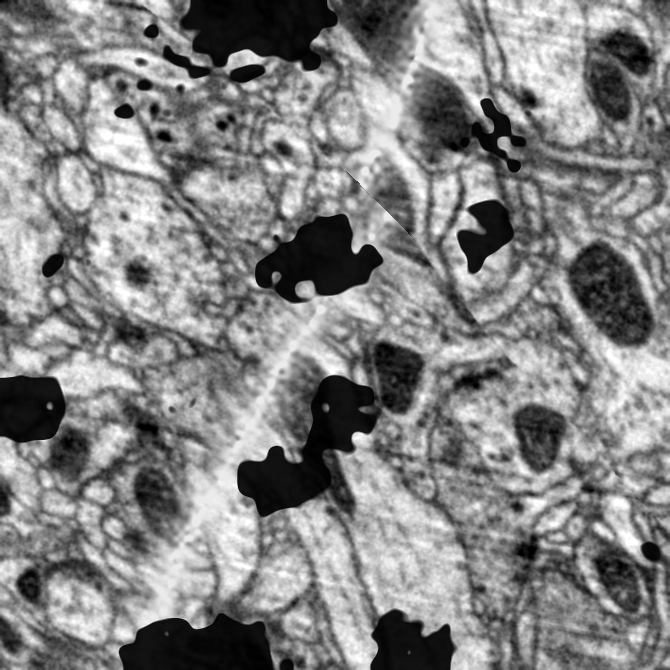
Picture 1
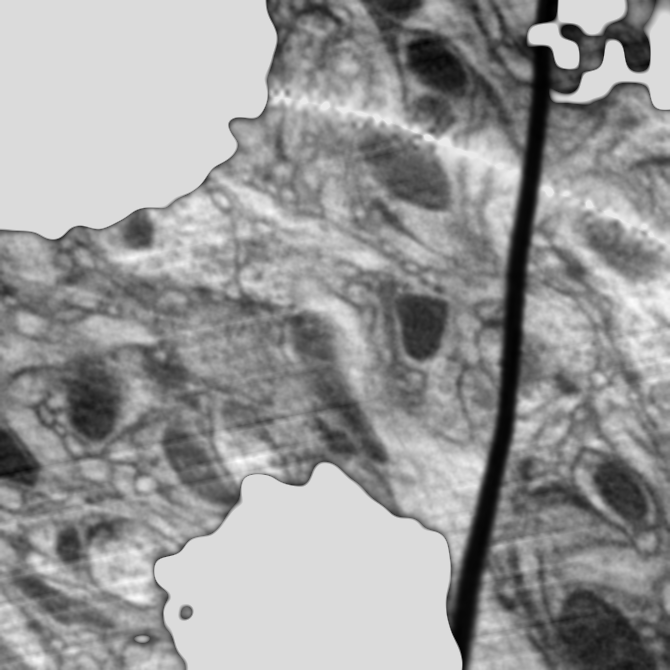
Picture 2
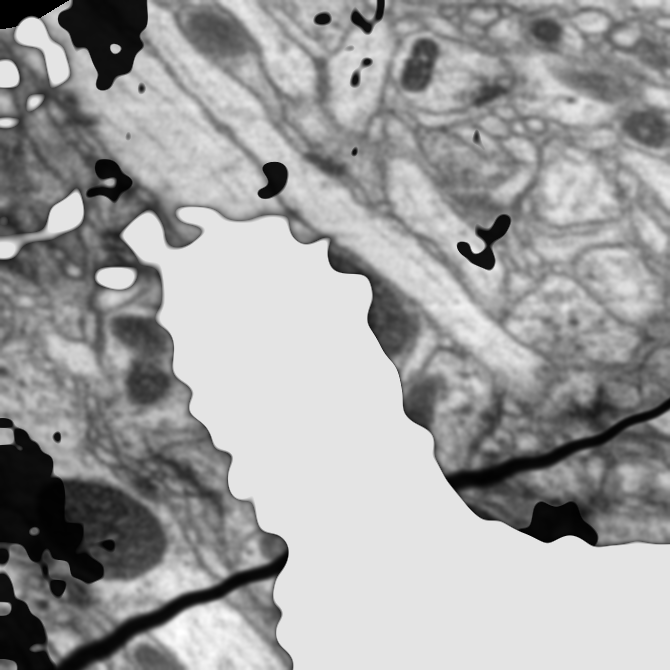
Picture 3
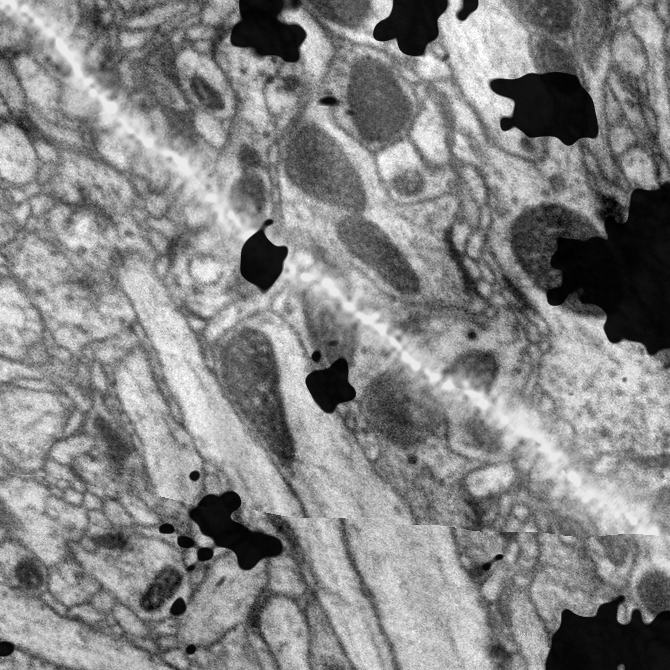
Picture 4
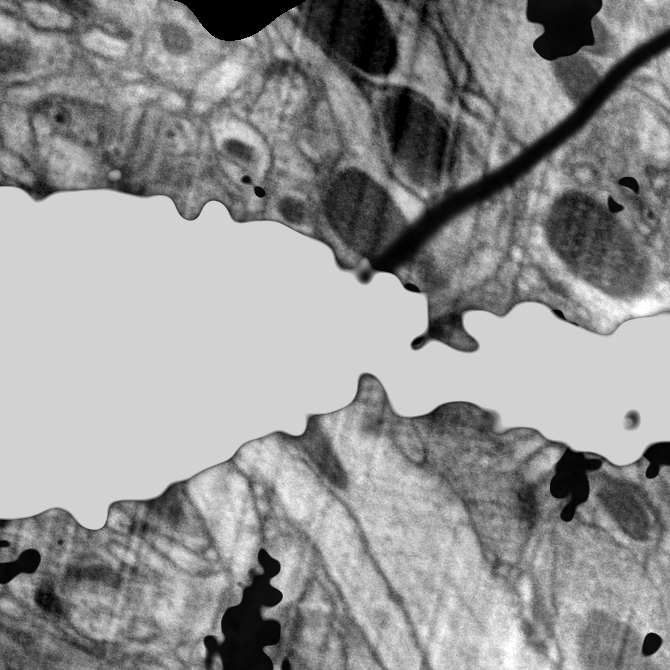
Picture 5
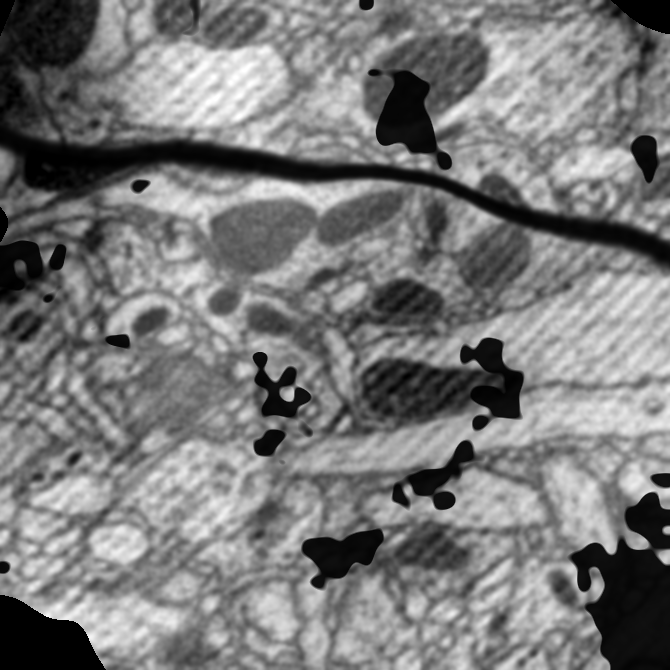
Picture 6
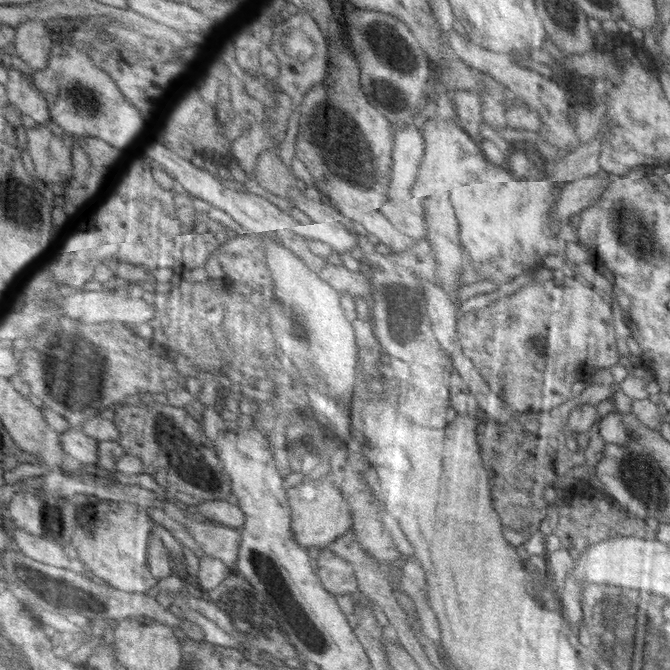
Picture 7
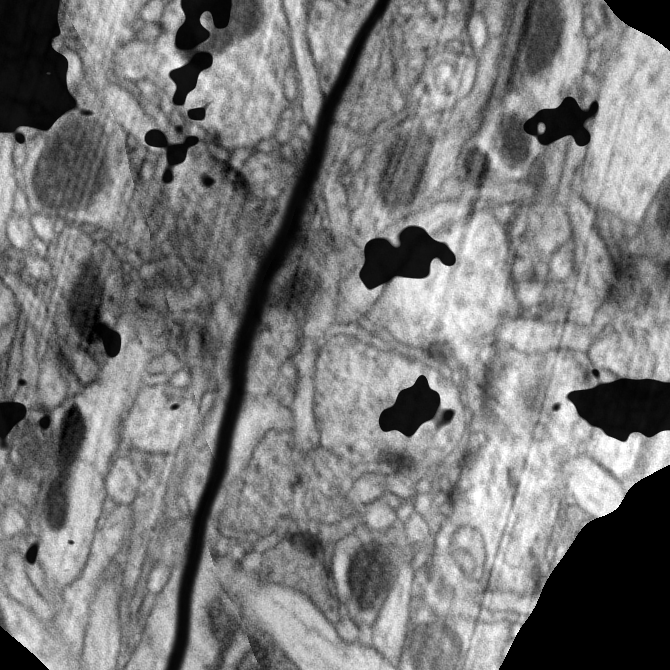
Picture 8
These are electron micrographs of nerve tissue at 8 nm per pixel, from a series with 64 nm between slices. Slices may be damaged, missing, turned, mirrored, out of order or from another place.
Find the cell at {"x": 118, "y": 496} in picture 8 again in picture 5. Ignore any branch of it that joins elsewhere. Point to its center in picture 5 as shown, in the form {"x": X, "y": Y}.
{"x": 314, "y": 607}

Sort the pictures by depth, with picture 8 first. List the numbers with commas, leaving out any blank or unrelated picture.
8, 7, 2, 1, 5, 6, 4, 3

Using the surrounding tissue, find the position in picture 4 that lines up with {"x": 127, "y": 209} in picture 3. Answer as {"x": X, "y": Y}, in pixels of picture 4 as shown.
{"x": 485, "y": 554}

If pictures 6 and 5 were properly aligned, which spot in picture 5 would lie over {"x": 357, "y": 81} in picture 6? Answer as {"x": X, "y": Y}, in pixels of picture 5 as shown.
{"x": 569, "y": 184}

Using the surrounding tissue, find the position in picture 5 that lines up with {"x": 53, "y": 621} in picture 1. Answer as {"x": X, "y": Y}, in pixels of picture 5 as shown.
{"x": 77, "y": 627}

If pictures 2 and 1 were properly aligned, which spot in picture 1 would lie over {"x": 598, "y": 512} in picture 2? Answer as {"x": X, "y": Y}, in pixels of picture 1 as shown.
{"x": 593, "y": 596}

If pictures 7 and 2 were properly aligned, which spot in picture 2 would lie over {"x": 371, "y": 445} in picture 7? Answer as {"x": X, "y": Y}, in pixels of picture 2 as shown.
{"x": 381, "y": 456}

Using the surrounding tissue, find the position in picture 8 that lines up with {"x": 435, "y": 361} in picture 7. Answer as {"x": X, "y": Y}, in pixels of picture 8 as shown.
{"x": 286, "y": 345}

